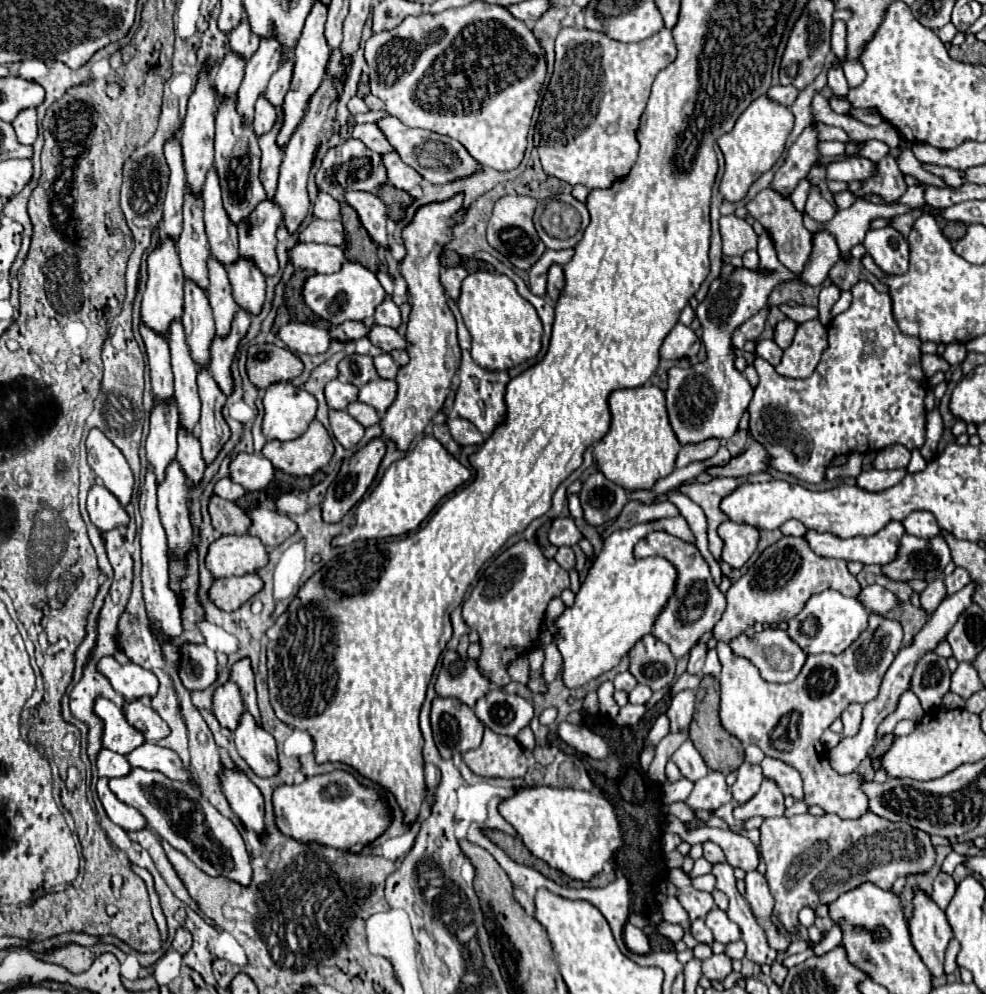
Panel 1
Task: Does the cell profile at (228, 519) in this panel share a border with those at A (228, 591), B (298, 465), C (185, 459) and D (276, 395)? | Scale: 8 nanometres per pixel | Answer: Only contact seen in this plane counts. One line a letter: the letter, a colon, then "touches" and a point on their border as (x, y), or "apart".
A: apart
B: apart
C: apart
D: apart

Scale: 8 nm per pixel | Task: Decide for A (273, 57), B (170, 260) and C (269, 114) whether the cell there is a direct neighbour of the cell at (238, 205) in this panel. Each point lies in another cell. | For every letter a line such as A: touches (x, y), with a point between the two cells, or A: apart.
A: touches (240, 114)
B: apart
C: touches (254, 130)

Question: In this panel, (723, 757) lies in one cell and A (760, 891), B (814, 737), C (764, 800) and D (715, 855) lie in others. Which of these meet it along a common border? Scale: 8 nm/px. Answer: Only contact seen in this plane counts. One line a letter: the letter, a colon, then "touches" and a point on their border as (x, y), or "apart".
A: apart
B: touches (719, 716)
C: apart
D: apart

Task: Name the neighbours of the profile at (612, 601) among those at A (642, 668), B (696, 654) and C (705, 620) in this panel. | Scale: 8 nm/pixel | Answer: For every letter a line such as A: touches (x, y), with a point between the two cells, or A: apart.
A: touches (636, 642)
B: apart
C: touches (666, 559)

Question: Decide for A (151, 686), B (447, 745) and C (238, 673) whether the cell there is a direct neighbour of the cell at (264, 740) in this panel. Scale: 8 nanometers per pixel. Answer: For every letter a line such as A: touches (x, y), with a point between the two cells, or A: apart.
A: apart
B: apart
C: touches (252, 715)

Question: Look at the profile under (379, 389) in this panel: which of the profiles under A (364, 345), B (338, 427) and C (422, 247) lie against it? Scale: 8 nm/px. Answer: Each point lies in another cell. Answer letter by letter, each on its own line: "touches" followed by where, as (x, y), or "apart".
A: apart
B: apart
C: touches (393, 401)

